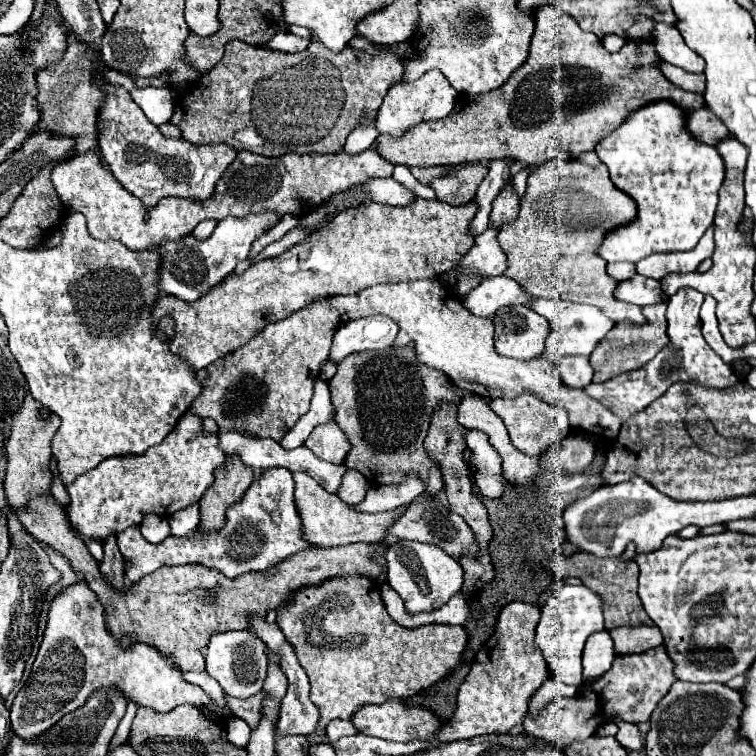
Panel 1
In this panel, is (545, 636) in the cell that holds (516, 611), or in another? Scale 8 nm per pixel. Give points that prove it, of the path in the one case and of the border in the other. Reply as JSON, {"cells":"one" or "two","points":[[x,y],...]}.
{"cells":"two","points":[[541,610],[540,622],[536,627],[535,642],[536,645],[540,648],[543,658],[546,660],[546,663],[550,668],[551,676]]}

